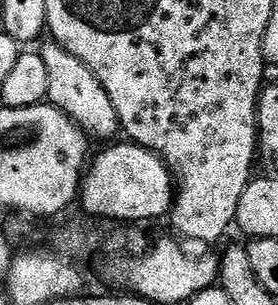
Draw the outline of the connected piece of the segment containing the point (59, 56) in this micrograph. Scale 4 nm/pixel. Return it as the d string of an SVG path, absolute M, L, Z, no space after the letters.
M52 40L46 42L46 46L40 47L39 52L43 56L43 64L47 64L48 105L62 110L80 130L89 135L90 139L116 139L116 134L119 134L119 123L115 104L111 104L111 96L107 96L107 88L99 84L95 72L91 72L91 68L87 68L83 60L71 56L71 52L67 52Z

